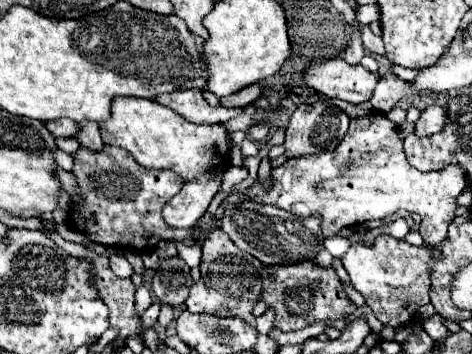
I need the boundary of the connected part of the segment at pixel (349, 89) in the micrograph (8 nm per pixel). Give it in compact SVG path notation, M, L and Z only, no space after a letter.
M340 58L316 62L308 66L302 72L302 76L306 86L316 90L318 94L340 98L352 104L362 104L370 100L374 86L378 82L378 74L368 72L360 64L348 66Z

